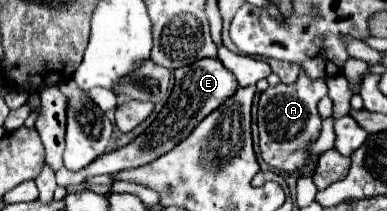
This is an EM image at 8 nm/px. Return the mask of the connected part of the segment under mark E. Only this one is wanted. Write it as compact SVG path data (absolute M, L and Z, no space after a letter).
M203 58L199 62L193 62L191 66L177 68L175 70L175 88L173 88L167 104L161 108L161 112L157 114L153 124L143 134L139 134L127 146L103 154L103 158L97 158L95 162L91 162L91 166L87 166L87 170L69 172L67 168L61 168L57 172L57 184L63 186L63 188L71 188L71 186L83 184L87 178L97 176L97 174L117 174L121 170L139 168L139 166L153 162L155 158L173 150L181 140L185 140L191 134L191 130L205 116L209 116L217 106L221 106L221 102L225 102L235 92L235 88L237 88L235 76L219 60Z

